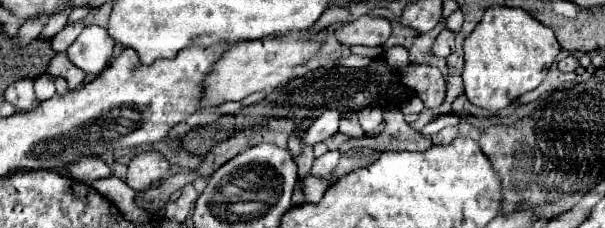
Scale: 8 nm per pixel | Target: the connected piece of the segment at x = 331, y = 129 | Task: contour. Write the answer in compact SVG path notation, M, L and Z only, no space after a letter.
M324 111L322 117L312 123L312 127L318 127L318 143L336 135L338 133L338 123L340 123L340 113L338 111Z

